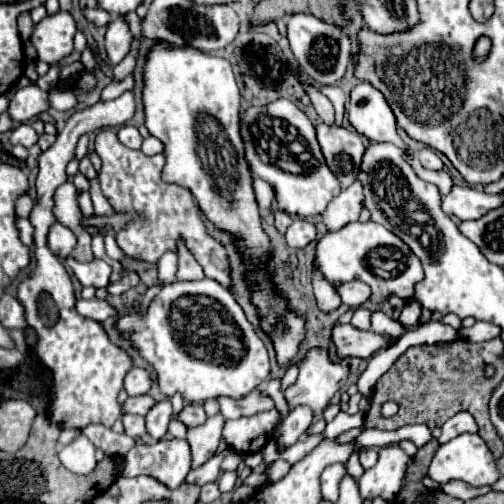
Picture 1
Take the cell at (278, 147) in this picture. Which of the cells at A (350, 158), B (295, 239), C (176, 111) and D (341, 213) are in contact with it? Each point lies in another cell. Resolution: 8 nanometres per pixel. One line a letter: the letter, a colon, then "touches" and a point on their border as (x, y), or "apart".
A: touches (325, 161)
B: touches (302, 218)
C: touches (244, 147)
D: touches (330, 202)

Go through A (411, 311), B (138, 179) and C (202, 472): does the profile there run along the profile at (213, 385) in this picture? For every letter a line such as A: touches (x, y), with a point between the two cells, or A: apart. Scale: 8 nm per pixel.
A: apart
B: touches (216, 281)
C: apart

